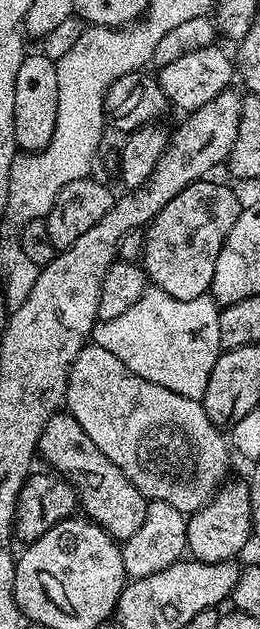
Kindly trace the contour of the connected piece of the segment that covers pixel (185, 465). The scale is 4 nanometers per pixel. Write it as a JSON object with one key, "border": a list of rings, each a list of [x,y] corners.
{"border":[[[87,344],[70,361],[70,371],[66,377],[66,396],[64,402],[67,407],[70,405],[68,413],[79,422],[89,439],[92,440],[93,444],[96,444],[96,448],[100,452],[104,452],[104,456],[108,456],[108,460],[112,460],[112,464],[119,466],[124,472],[124,476],[128,476],[128,480],[132,480],[132,484],[148,500],[167,502],[172,504],[172,508],[176,508],[181,514],[189,516],[197,512],[204,503],[213,498],[214,491],[223,485],[224,479],[227,477],[227,475],[225,476],[226,469],[230,466],[230,458],[232,459],[231,447],[228,445],[223,431],[214,426],[212,420],[208,420],[201,401],[196,398],[185,398],[168,388],[160,388],[160,384],[152,384],[148,380],[136,376],[136,372],[132,372],[120,360],[116,360],[116,356],[112,356],[112,352],[108,352],[108,348],[100,348],[93,344]]]}

